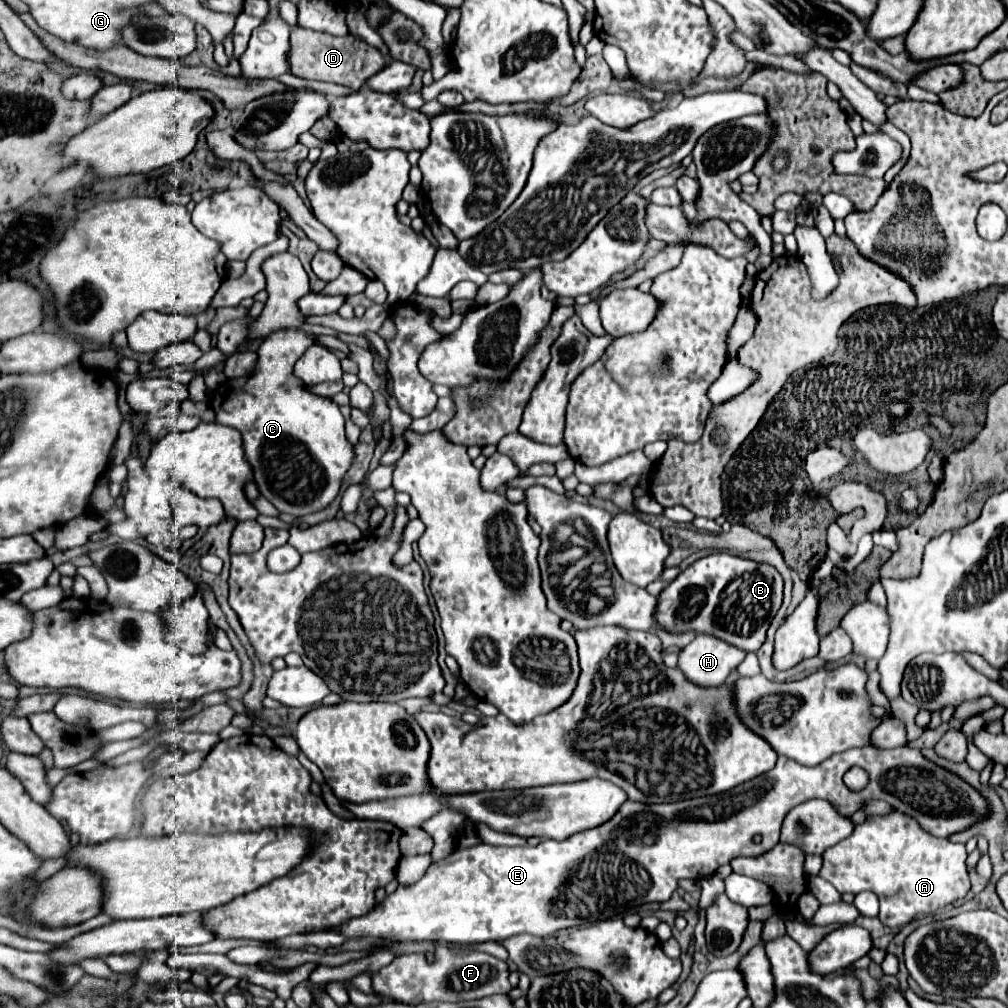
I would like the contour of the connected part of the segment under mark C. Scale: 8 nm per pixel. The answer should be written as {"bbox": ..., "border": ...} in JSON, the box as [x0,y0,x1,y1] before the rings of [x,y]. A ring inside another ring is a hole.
{"bbox":[211,330,353,518],"border":[[[281,330],[271,334],[259,346],[253,374],[225,382],[225,392],[213,392],[211,402],[215,422],[233,426],[243,434],[247,462],[253,468],[261,496],[267,498],[279,512],[287,512],[297,518],[313,514],[333,502],[341,488],[343,474],[353,460],[353,446],[345,438],[345,419],[339,410],[339,404],[331,398],[309,392],[309,388],[293,374],[295,362],[311,344],[313,338],[303,332]]]}

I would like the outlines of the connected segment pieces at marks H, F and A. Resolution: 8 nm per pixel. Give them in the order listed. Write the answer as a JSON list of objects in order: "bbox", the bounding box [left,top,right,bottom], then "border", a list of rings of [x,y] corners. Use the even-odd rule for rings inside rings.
[{"bbox":[679,634,743,688],"border":[[[699,634],[695,636],[693,644],[687,644],[681,650],[679,670],[691,684],[701,688],[715,688],[729,678],[743,658],[743,650],[729,646],[709,634]]]},{"bbox":[373,944,509,1004],"border":[[[447,944],[433,946],[435,960],[429,962],[423,952],[403,954],[395,958],[389,966],[373,974],[373,988],[379,994],[391,996],[397,1002],[417,1004],[417,1002],[461,1002],[475,1000],[491,994],[509,994],[509,966],[505,960],[499,960],[491,954],[471,950],[471,948],[451,948]]]},{"bbox":[819,810,971,928],"border":[[[891,810],[885,816],[867,816],[863,824],[855,826],[853,834],[849,838],[843,838],[823,854],[823,866],[819,876],[833,884],[839,894],[857,894],[863,890],[871,890],[877,894],[881,902],[879,918],[889,928],[901,928],[909,924],[917,914],[929,914],[935,912],[955,900],[961,900],[967,896],[971,884],[965,868],[965,844],[953,844],[951,840],[941,840],[927,830],[921,830],[917,826],[917,820],[909,818],[907,814],[901,814],[899,810]]]}]

